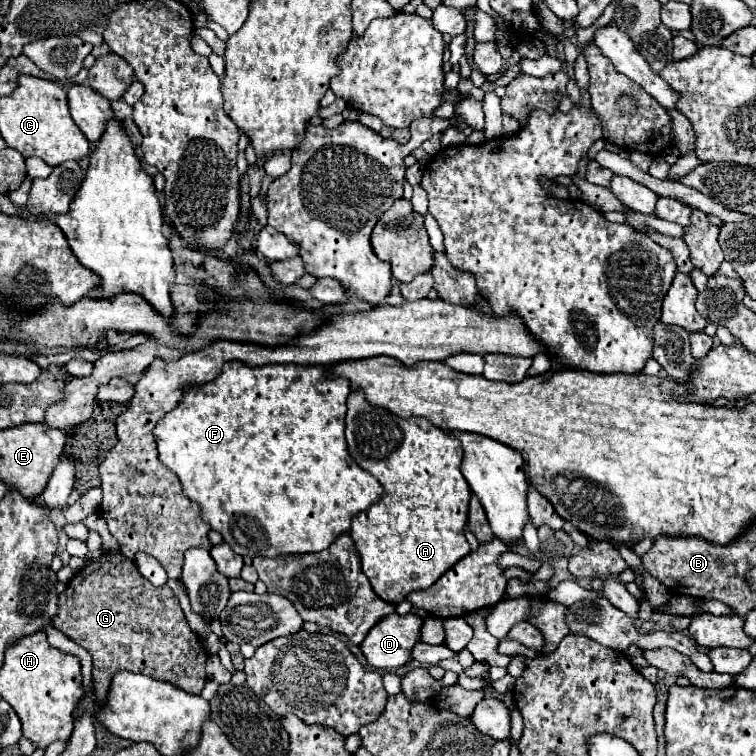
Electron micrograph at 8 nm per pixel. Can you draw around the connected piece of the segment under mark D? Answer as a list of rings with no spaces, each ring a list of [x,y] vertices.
[[[388,614],[378,620],[376,628],[368,632],[360,650],[370,666],[394,670],[412,660],[410,650],[420,642],[422,618],[416,614]]]

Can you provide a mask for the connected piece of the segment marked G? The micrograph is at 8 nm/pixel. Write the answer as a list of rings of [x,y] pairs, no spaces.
[[[104,552],[96,562],[88,562],[74,574],[74,578],[66,584],[66,590],[58,596],[58,614],[52,616],[52,626],[92,654],[92,682],[98,704],[104,696],[108,696],[108,680],[122,670],[170,682],[188,694],[200,694],[208,680],[204,670],[208,654],[198,634],[190,630],[174,592],[168,586],[152,586],[144,580],[134,562],[120,552]]]

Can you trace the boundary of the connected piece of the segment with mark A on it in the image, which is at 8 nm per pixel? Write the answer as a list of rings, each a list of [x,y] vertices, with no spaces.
[[[354,390],[348,396],[346,442],[356,464],[384,486],[384,496],[352,518],[350,536],[374,592],[388,604],[400,604],[412,590],[432,586],[470,552],[464,538],[470,488],[460,472],[460,440],[424,418],[398,418],[372,406],[362,390]]]

